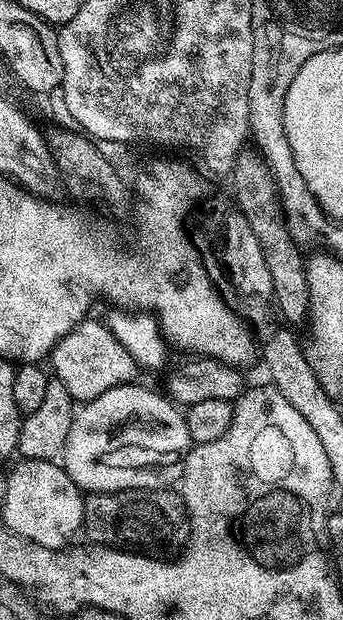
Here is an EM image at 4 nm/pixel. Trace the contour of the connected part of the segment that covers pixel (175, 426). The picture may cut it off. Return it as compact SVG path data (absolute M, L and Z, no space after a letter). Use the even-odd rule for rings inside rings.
M135 381L120 385L116 389L108 389L108 393L100 393L100 397L77 408L68 429L60 463L70 475L70 480L83 492L145 491L162 485L158 483L170 483L173 479L175 482L180 471L179 464L192 446L185 414L169 398L161 399L156 392L149 391L140 384L141 382Z

